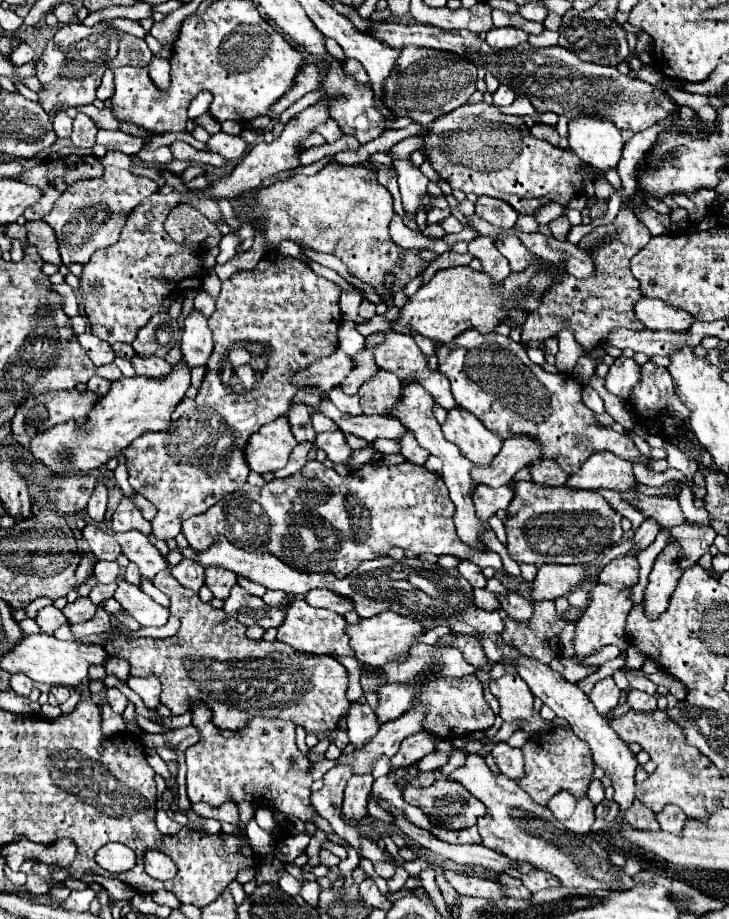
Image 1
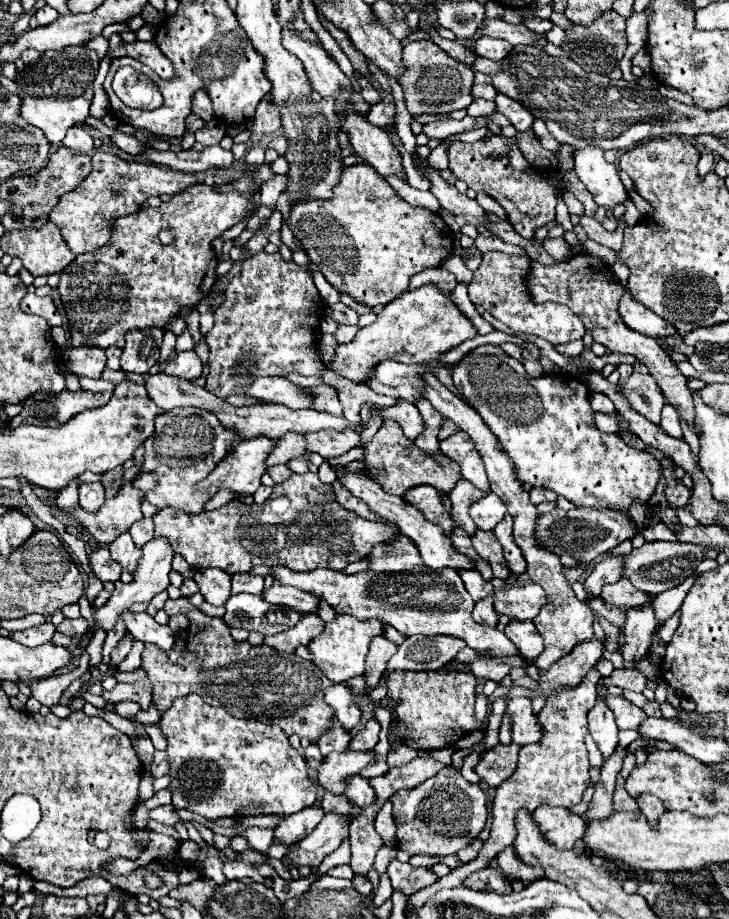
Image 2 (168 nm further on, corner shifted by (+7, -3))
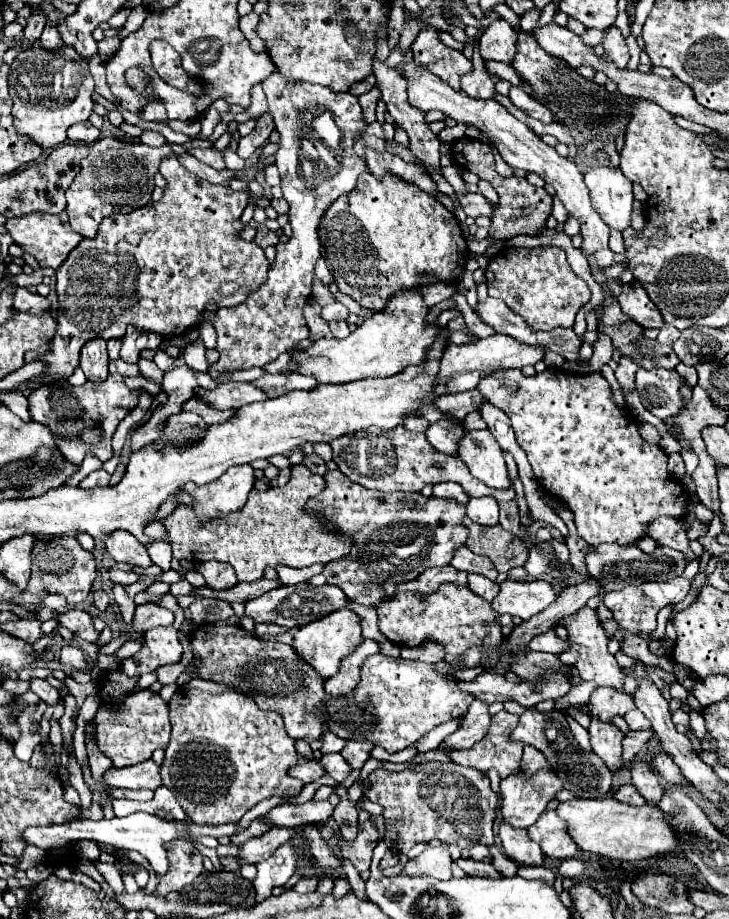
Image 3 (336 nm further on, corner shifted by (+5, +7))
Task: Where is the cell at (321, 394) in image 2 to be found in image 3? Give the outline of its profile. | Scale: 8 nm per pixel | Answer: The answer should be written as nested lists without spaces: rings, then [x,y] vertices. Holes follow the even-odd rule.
[[[265,374],[253,382],[259,386],[269,398],[293,392],[293,390],[313,390],[317,386],[317,378],[309,378],[305,374]]]

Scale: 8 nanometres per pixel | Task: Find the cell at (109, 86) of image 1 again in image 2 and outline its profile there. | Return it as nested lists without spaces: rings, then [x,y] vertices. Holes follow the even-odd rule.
[[[103,58],[103,60],[101,60],[101,66],[99,66],[97,76],[95,76],[93,82],[94,96],[93,104],[91,104],[91,114],[95,114],[97,118],[103,118],[103,116],[107,116],[107,114],[111,112],[109,98],[107,98],[107,94],[103,92],[103,80],[105,80],[105,76],[107,76],[109,64],[111,64],[109,58]]]

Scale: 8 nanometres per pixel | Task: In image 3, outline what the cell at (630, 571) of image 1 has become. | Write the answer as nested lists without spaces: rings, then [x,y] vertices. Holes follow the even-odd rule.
[[[673,578],[669,582],[643,582],[643,584],[631,584],[625,586],[621,590],[613,590],[609,594],[603,594],[603,604],[613,612],[613,618],[617,620],[619,626],[623,626],[629,632],[643,632],[643,634],[651,634],[657,628],[657,612],[661,608],[665,608],[667,604],[675,604],[681,602],[687,592],[689,592],[689,578]]]

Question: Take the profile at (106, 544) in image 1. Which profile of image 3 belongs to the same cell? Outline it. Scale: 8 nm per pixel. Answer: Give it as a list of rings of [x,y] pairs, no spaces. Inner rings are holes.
[[[115,564],[113,568],[109,568],[109,578],[111,582],[119,582],[123,586],[137,582],[137,574],[131,570],[129,564]]]

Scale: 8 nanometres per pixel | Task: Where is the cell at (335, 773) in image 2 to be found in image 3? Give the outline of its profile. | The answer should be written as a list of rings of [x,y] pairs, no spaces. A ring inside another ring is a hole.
[[[313,758],[313,760],[307,760],[307,762],[301,762],[301,764],[293,766],[293,768],[289,770],[289,774],[291,774],[293,778],[299,778],[299,780],[303,780],[305,784],[309,784],[309,782],[315,782],[315,780],[323,778],[327,772],[325,772],[321,760],[319,760],[319,758]]]

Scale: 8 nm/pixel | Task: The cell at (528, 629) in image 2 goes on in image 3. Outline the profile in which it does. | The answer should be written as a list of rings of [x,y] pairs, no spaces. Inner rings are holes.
[[[545,630],[545,634],[537,634],[537,638],[531,638],[527,644],[529,650],[539,650],[539,652],[551,652],[551,654],[561,654],[569,648],[567,642],[559,640],[555,630]]]

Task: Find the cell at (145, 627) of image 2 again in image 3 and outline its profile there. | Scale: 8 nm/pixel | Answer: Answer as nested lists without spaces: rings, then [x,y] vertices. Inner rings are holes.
[[[157,626],[145,632],[145,650],[139,650],[135,656],[121,662],[121,670],[125,674],[137,678],[145,672],[153,672],[163,664],[175,664],[181,660],[183,646],[177,638],[175,626]]]

